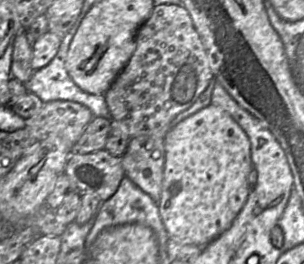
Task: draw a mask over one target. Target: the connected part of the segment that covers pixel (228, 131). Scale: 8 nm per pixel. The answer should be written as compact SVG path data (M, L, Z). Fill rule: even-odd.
M212 104L172 127L164 140L165 165L158 202L160 218L171 240L206 246L232 225L247 201L249 174L253 169L250 140L227 111Z

